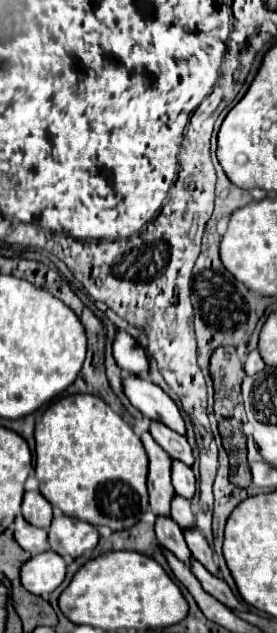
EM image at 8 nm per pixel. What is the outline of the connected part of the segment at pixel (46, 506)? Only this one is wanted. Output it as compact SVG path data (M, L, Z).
M30 475L25 482L23 504L21 514L29 524L35 524L37 528L47 530L53 518L51 504L39 494L39 484L33 475Z

